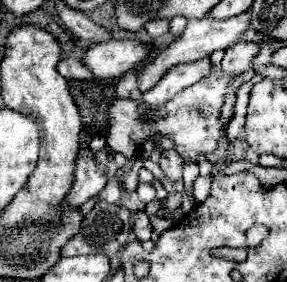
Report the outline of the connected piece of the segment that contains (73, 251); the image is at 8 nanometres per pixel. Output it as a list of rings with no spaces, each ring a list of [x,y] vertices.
[[[98,203],[82,223],[78,235],[74,235],[62,249],[62,257],[74,255],[116,255],[130,241],[132,219],[130,211],[122,211],[110,203]]]

